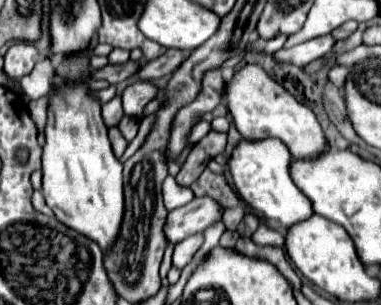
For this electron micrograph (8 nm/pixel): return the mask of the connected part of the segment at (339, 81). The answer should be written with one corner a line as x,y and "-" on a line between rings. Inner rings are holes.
333,66
333,68
331,68
331,72
329,72
329,80
331,80
337,88
341,88
341,90
343,90
345,80
347,80
347,74
349,74
349,70
347,70
345,66

